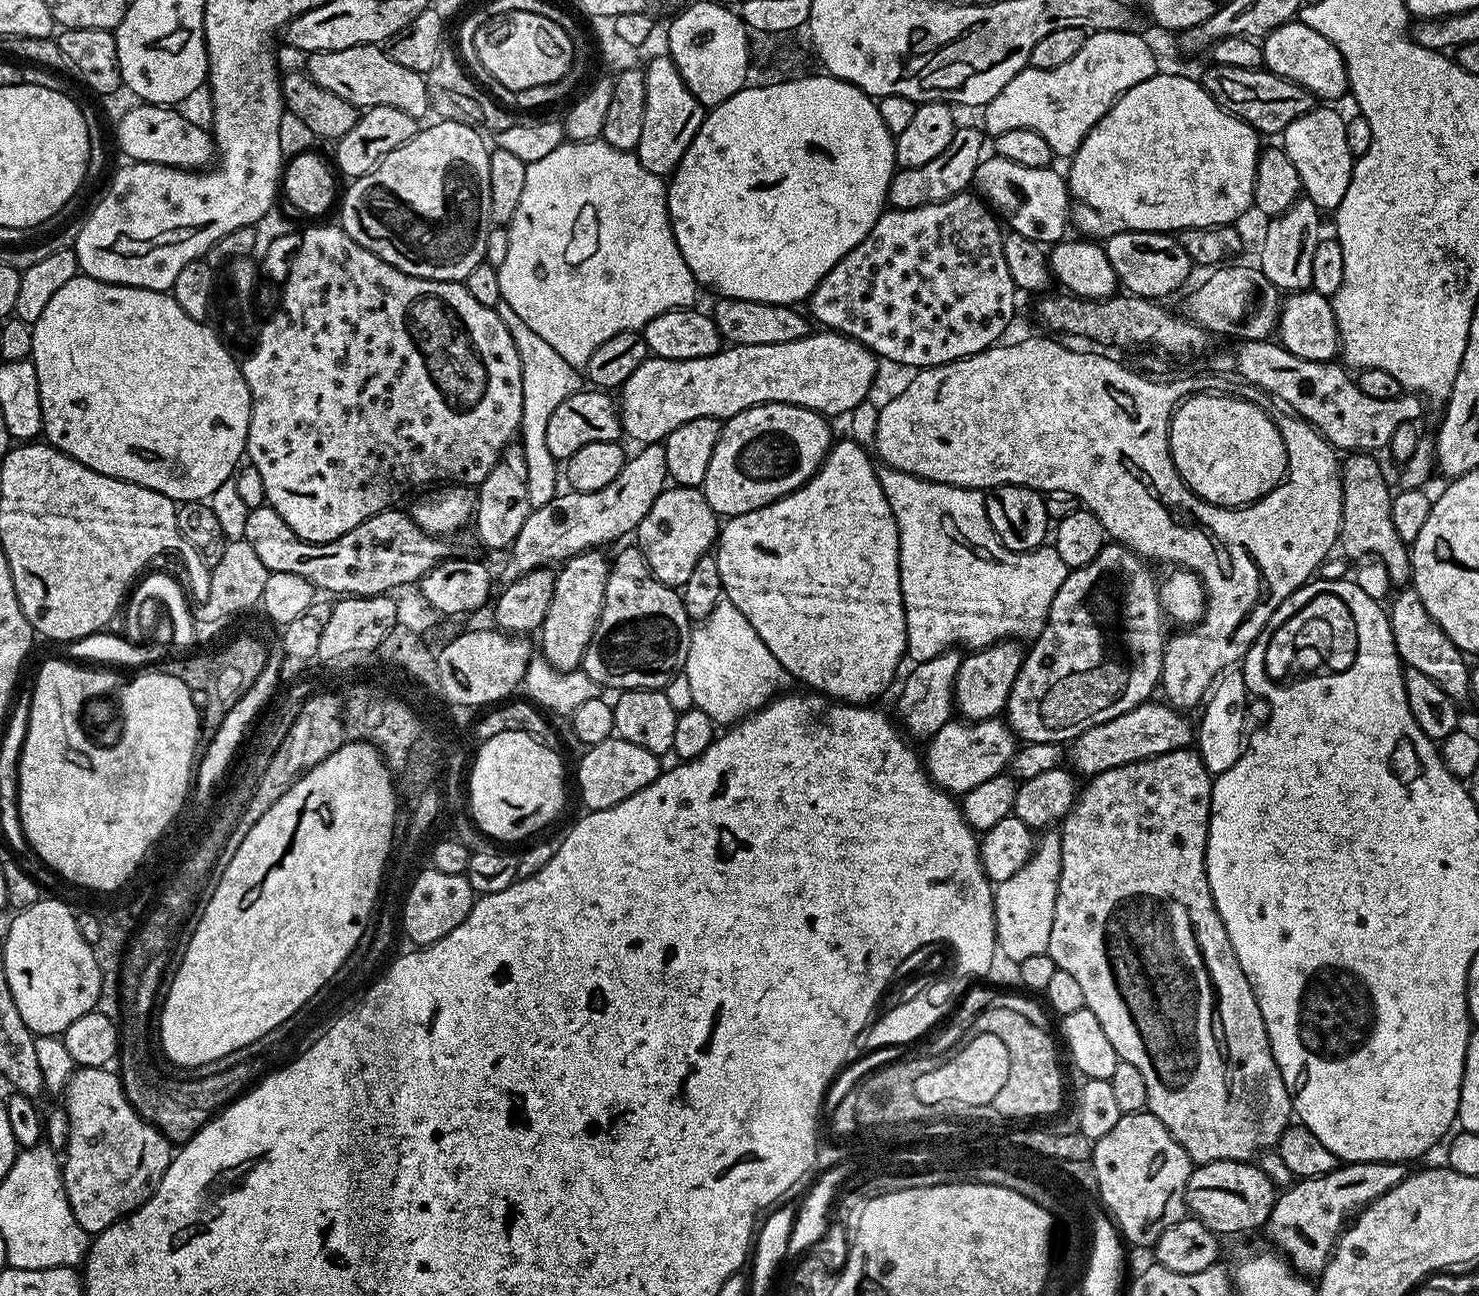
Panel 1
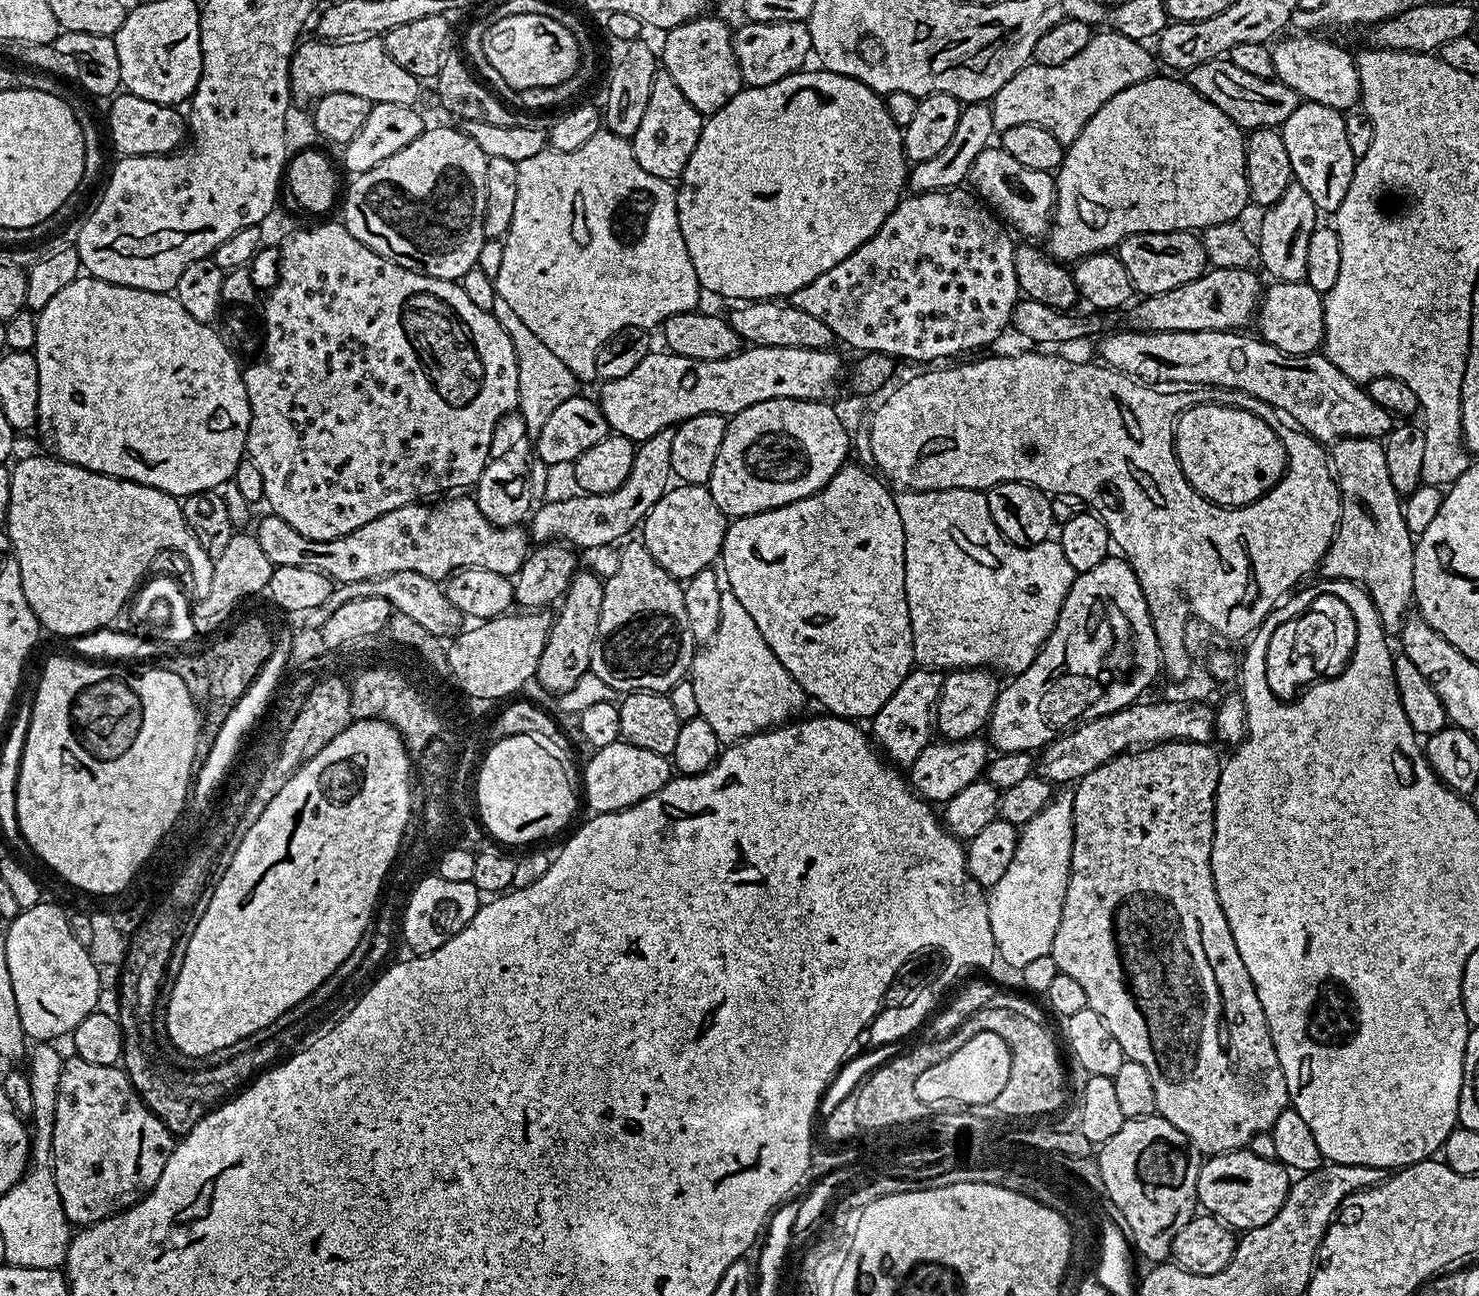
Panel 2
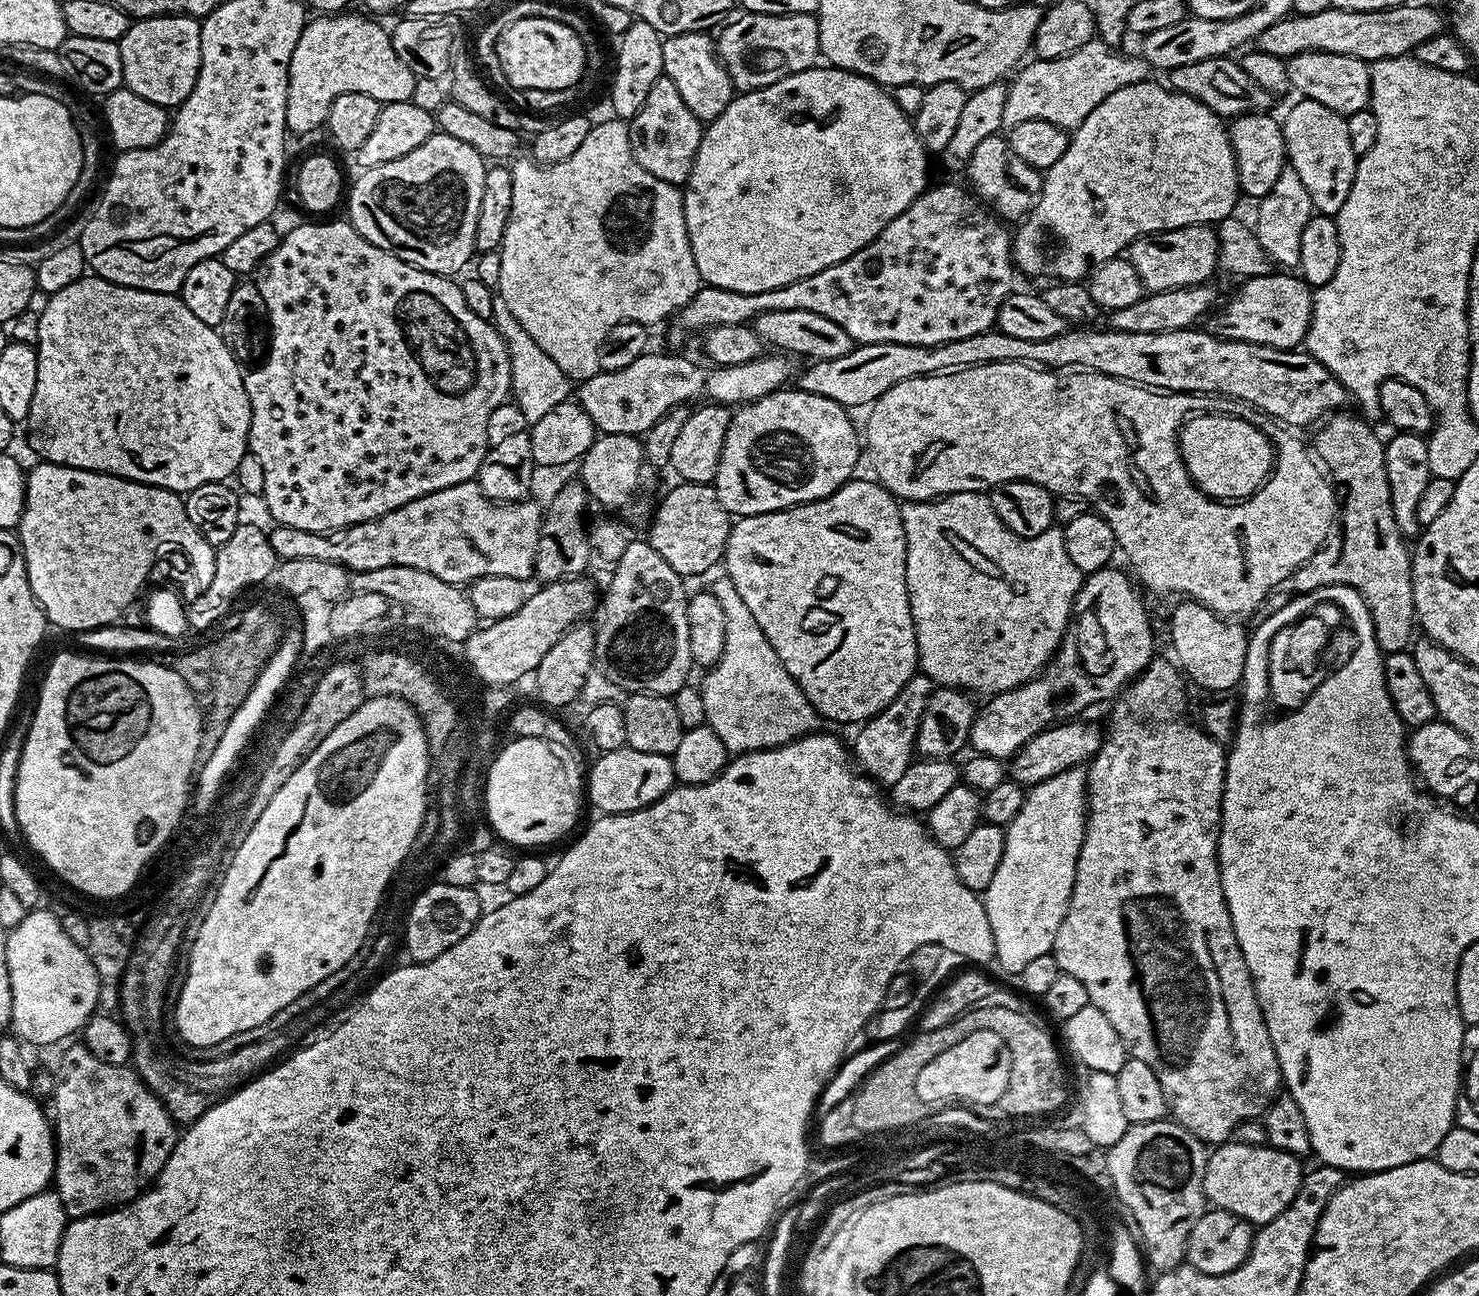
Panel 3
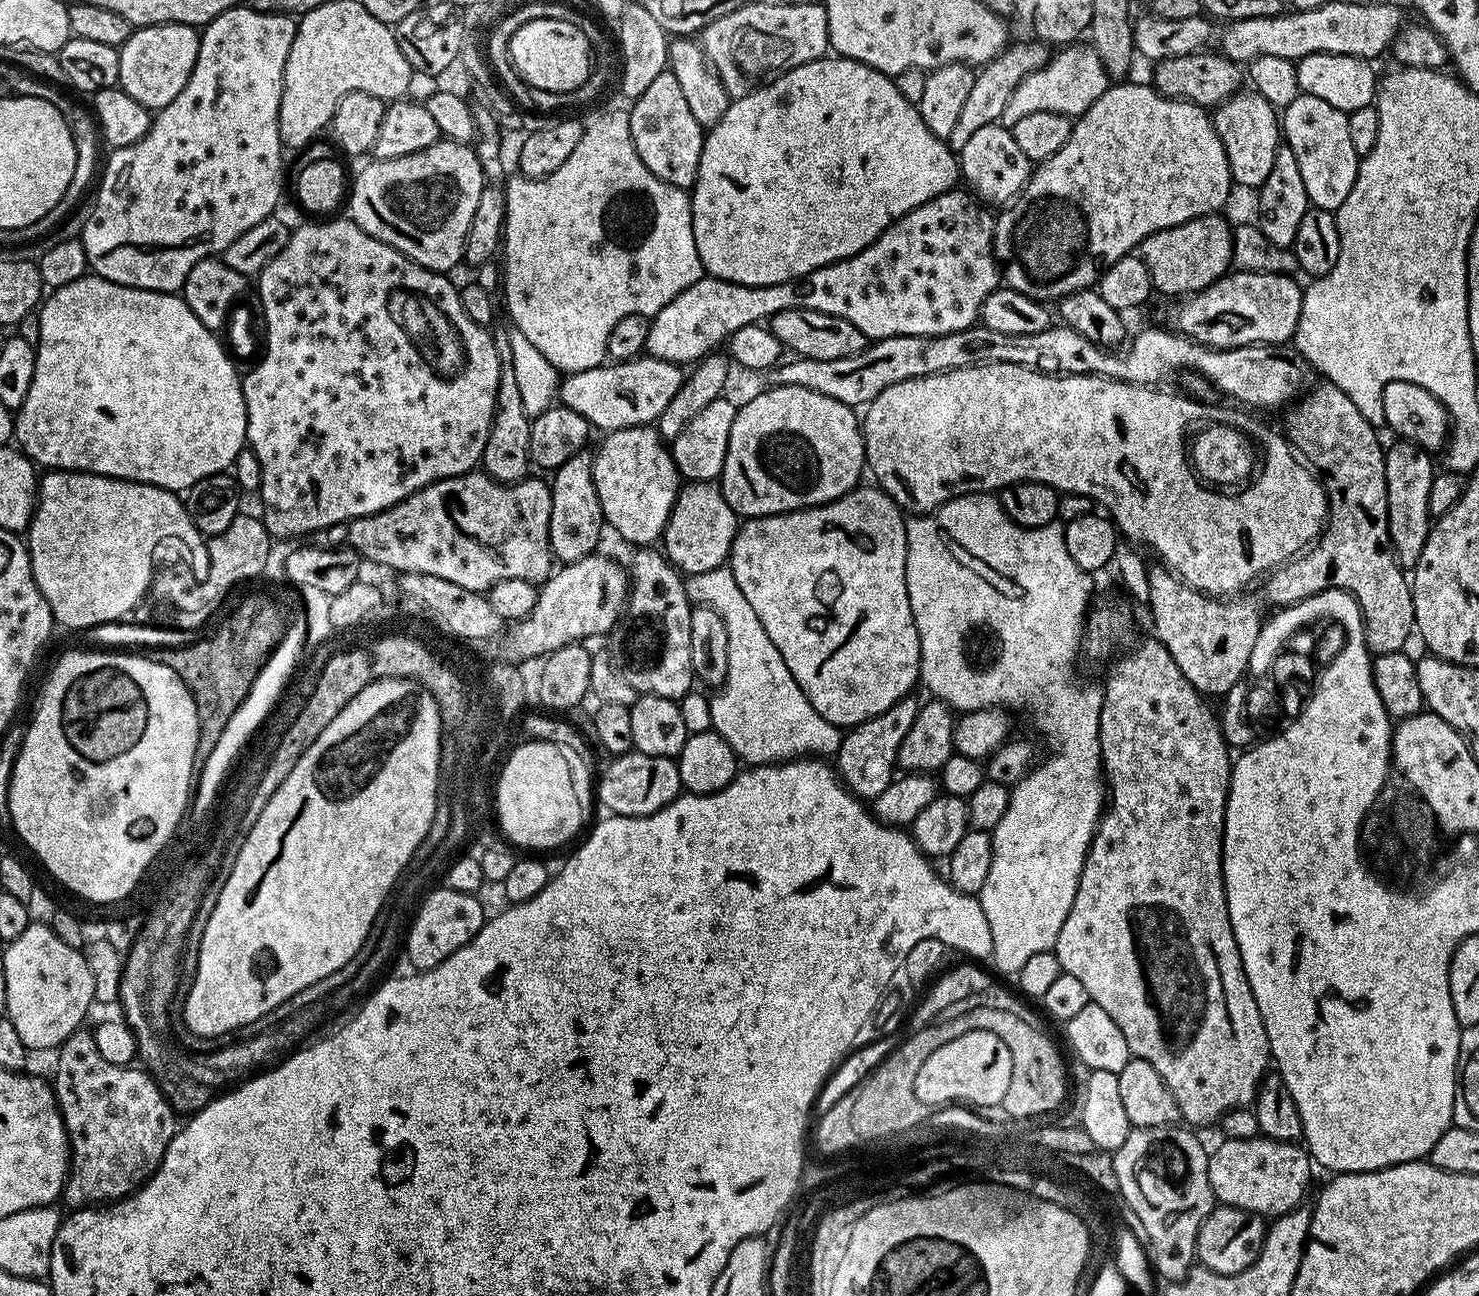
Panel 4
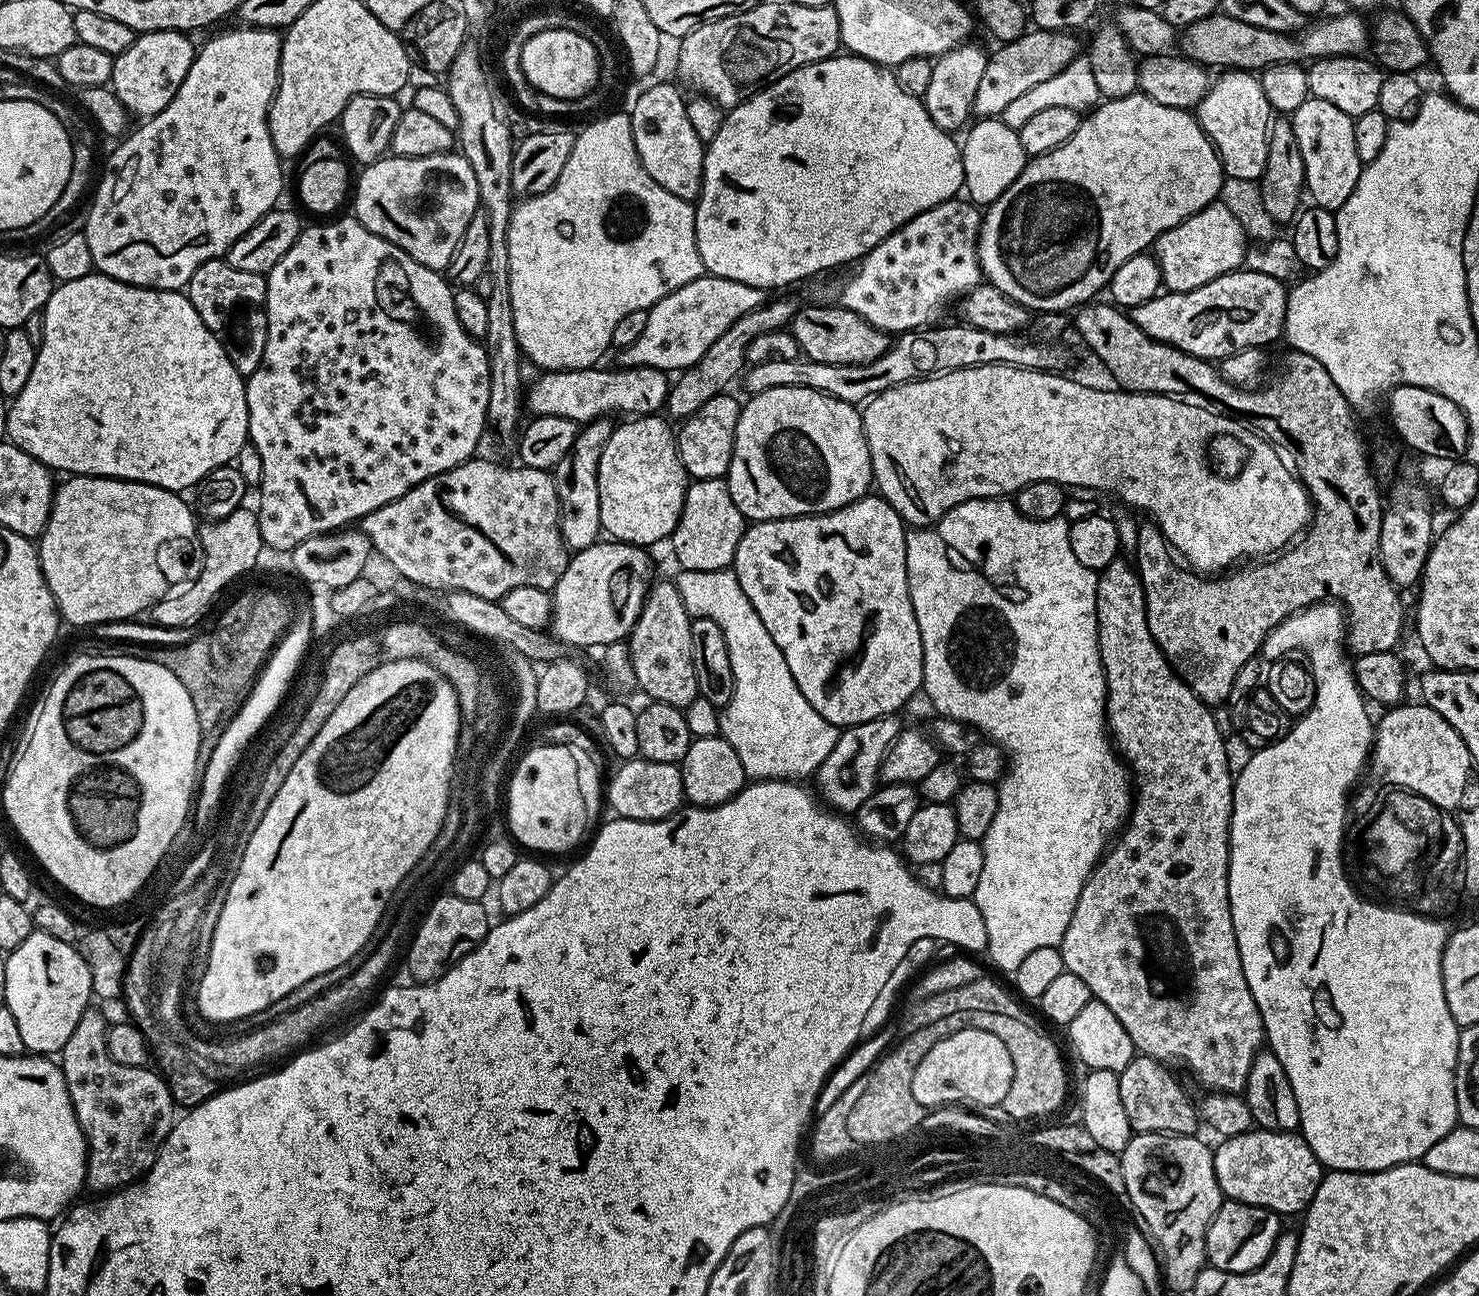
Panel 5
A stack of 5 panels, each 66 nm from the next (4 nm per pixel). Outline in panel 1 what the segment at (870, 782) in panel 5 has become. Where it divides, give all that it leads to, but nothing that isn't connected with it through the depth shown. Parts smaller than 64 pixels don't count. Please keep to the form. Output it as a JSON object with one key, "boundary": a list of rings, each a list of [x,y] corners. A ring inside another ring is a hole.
{"boundary":[[[945,650],[940,655],[929,660],[919,661],[916,668],[904,680],[900,688],[900,697],[896,700],[895,715],[900,715],[899,723],[903,731],[913,741],[921,740],[927,742],[946,721],[954,716],[954,689],[956,686],[956,675],[960,669],[961,653],[956,650]]]}

